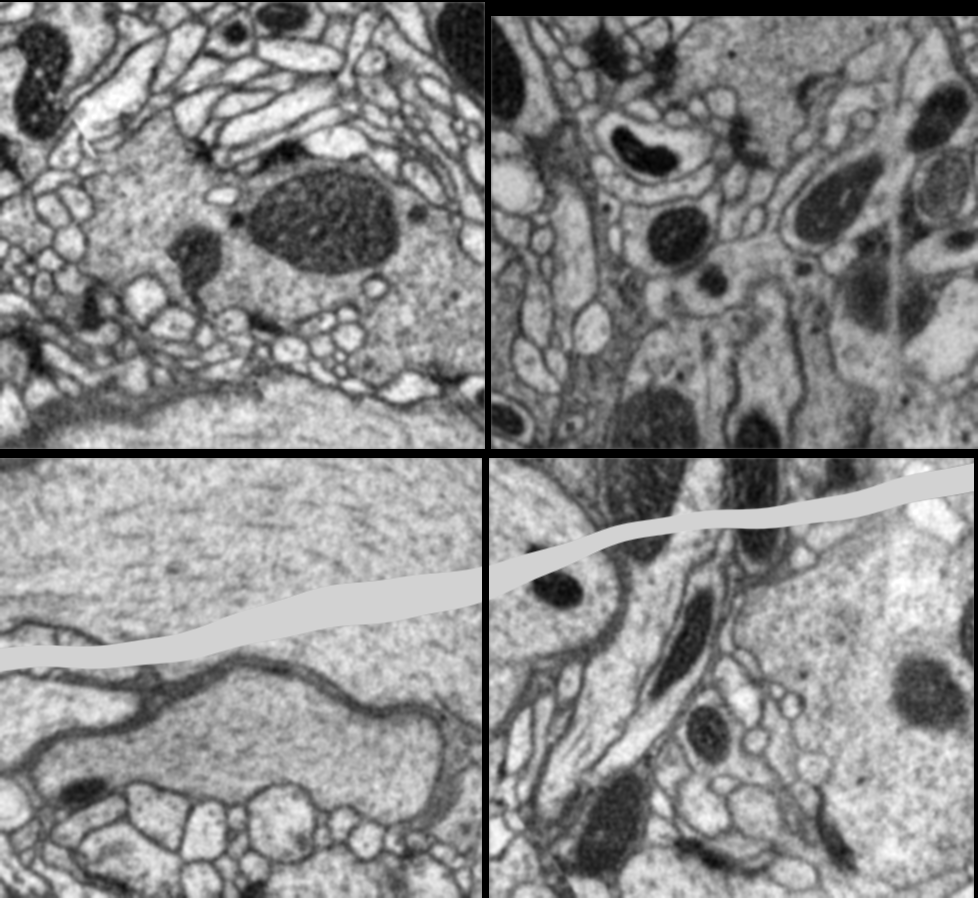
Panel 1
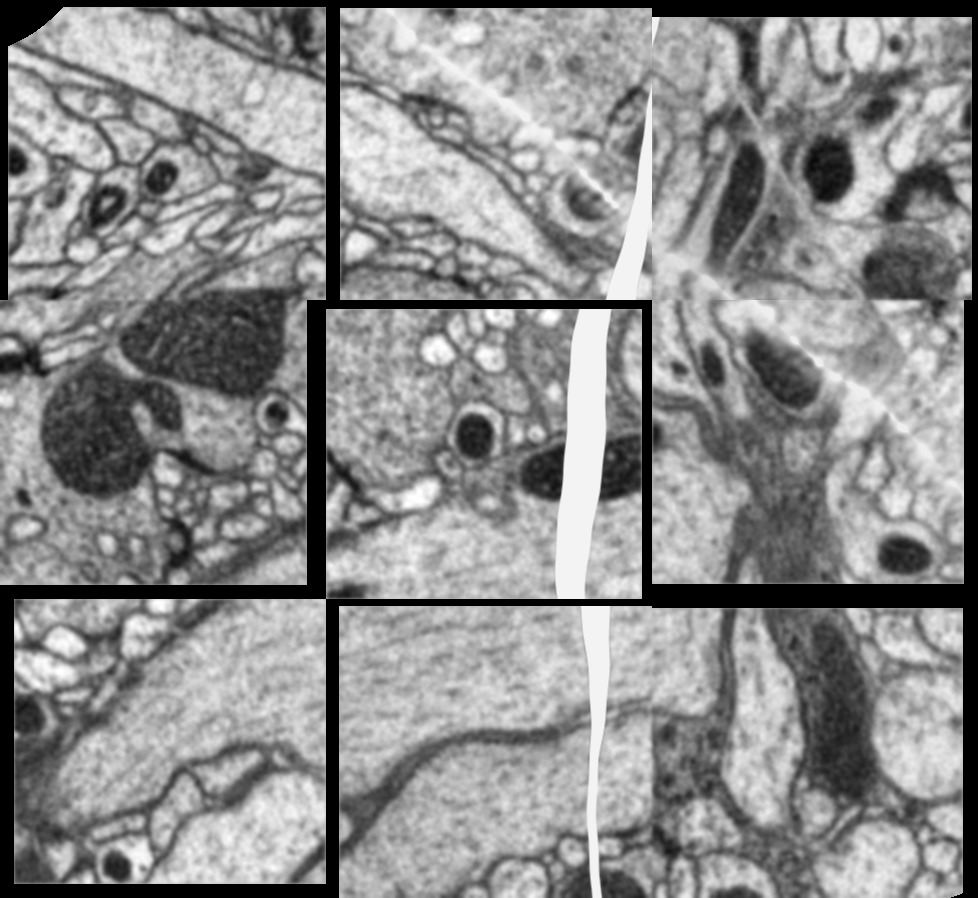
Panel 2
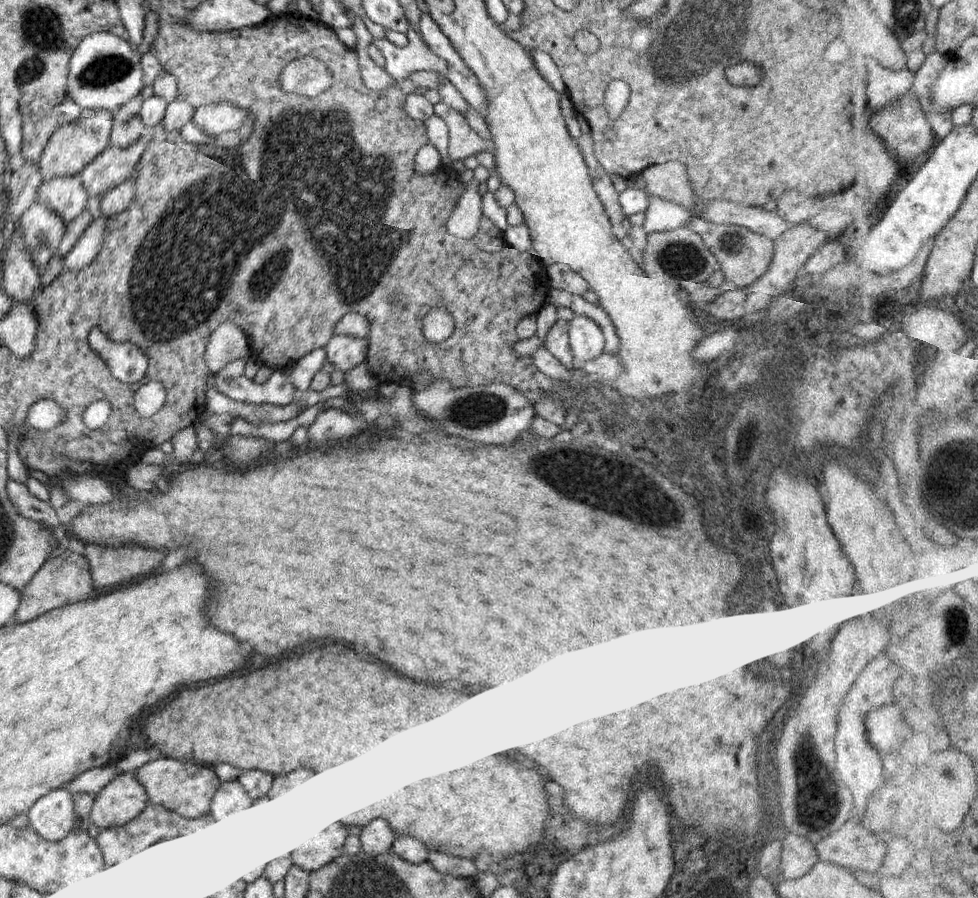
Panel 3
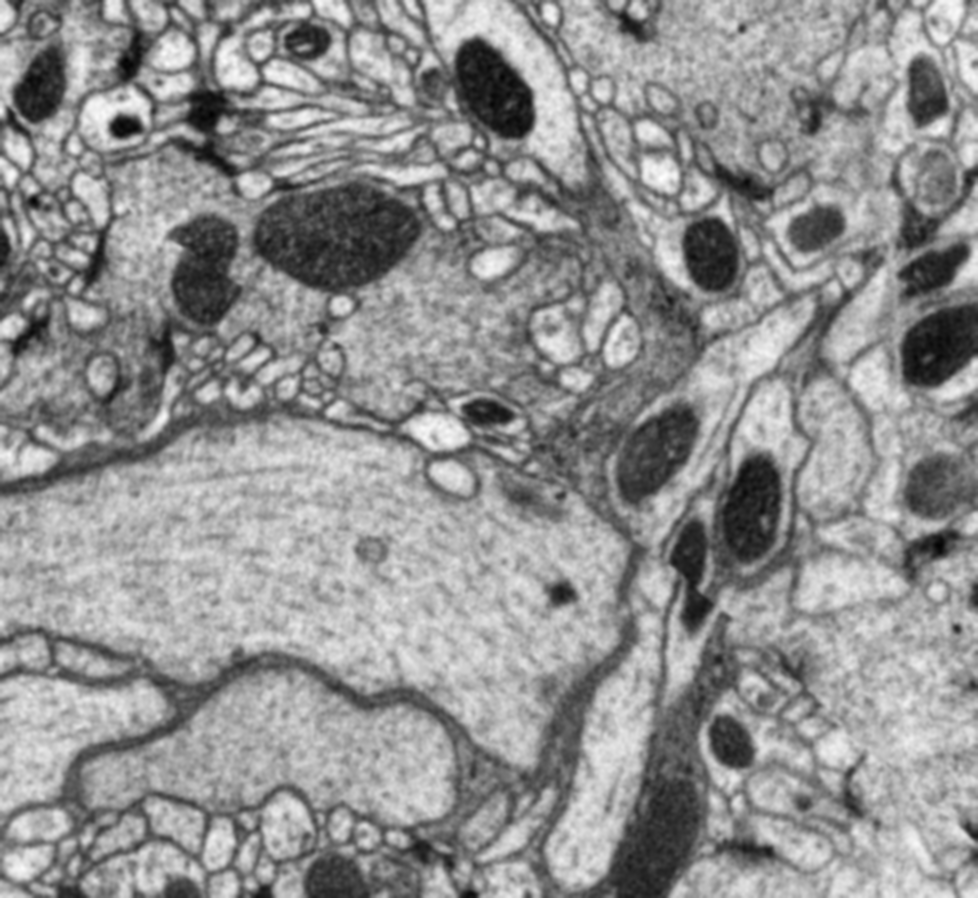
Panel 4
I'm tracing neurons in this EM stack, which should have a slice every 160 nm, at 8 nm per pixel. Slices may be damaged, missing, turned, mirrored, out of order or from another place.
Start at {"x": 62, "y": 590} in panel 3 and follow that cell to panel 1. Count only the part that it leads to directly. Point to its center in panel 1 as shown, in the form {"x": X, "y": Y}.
{"x": 30, "y": 640}

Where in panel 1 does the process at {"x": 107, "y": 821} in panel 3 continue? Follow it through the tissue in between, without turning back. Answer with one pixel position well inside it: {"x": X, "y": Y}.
{"x": 110, "y": 809}

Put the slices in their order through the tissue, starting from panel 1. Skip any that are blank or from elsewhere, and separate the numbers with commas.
1, 4, 2, 3

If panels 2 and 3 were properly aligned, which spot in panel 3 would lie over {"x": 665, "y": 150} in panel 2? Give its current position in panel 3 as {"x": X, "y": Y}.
{"x": 770, "y": 245}

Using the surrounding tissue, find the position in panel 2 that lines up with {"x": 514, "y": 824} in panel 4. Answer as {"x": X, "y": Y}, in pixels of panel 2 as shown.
{"x": 696, "y": 754}

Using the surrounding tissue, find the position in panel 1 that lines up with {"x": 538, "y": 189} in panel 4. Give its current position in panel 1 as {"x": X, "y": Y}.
{"x": 523, "y": 179}

